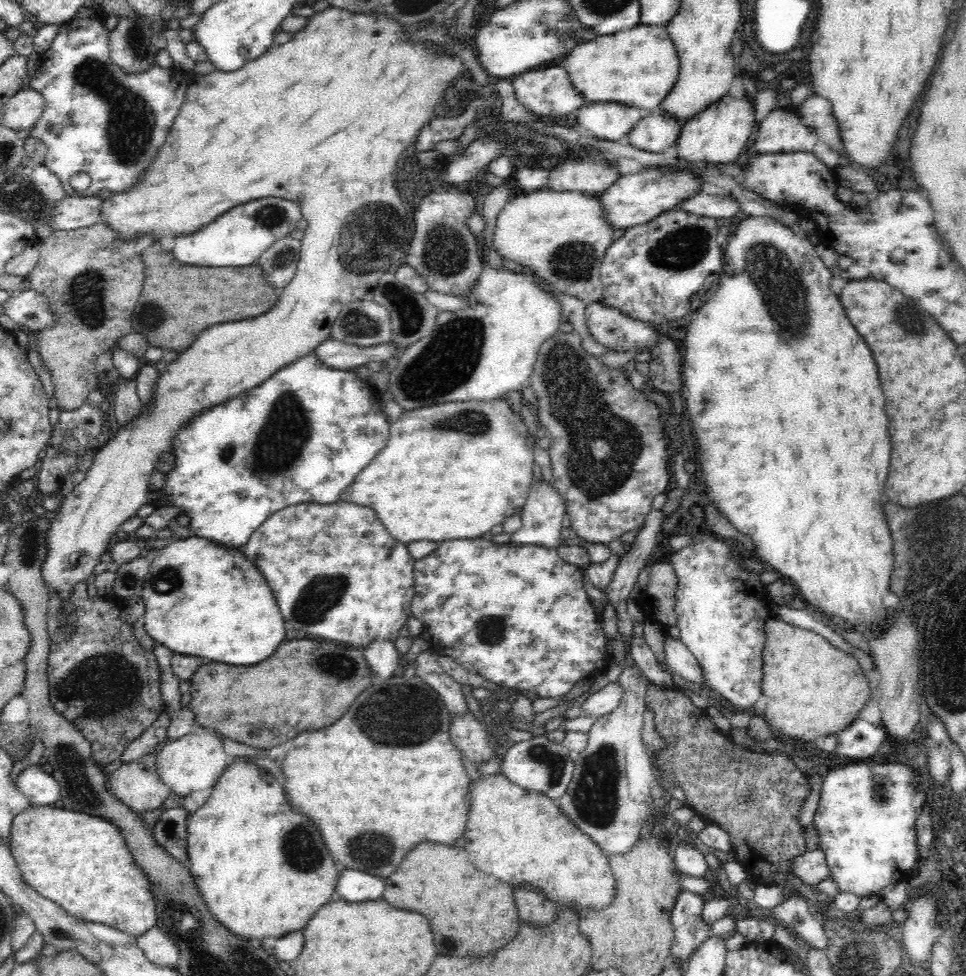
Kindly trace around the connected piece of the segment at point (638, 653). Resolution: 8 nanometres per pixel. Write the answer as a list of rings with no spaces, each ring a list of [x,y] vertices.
[[[637,636],[629,640],[629,656],[635,665],[647,676],[650,683],[661,685],[662,688],[672,688],[672,677],[667,671],[662,671],[660,663],[644,637]]]

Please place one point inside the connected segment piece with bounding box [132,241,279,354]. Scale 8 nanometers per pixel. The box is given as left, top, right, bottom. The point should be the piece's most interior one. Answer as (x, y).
(189, 299)

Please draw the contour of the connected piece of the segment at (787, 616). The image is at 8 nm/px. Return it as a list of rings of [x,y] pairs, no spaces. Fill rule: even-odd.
[[[780,605],[775,611],[776,616],[787,623],[791,623],[797,627],[813,630],[818,632],[821,636],[826,636],[827,640],[830,640],[830,644],[834,644],[837,648],[842,648],[843,651],[851,652],[849,649],[849,644],[843,636],[837,633],[830,626],[825,625],[822,621],[815,615],[811,609],[794,609],[786,605]]]

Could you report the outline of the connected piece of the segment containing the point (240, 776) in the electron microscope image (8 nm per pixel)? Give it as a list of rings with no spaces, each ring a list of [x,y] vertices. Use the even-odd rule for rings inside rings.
[[[236,757],[231,759],[229,766],[226,768],[224,774],[217,781],[217,783],[210,789],[211,796],[204,806],[196,810],[190,816],[189,824],[187,825],[188,844],[186,844],[186,852],[188,853],[191,876],[193,877],[198,894],[202,895],[202,899],[208,907],[210,914],[218,919],[218,922],[226,927],[232,935],[238,935],[238,938],[248,939],[255,944],[258,940],[261,942],[264,938],[277,938],[284,936],[286,933],[303,929],[307,921],[314,916],[314,912],[318,912],[324,904],[332,901],[332,894],[334,894],[336,884],[340,875],[340,868],[332,866],[332,858],[328,854],[328,848],[318,832],[318,828],[314,828],[314,824],[310,822],[310,818],[292,812],[290,804],[286,804],[286,793],[282,788],[282,784],[266,784],[268,782],[268,772],[264,769],[258,768],[245,757]]]

